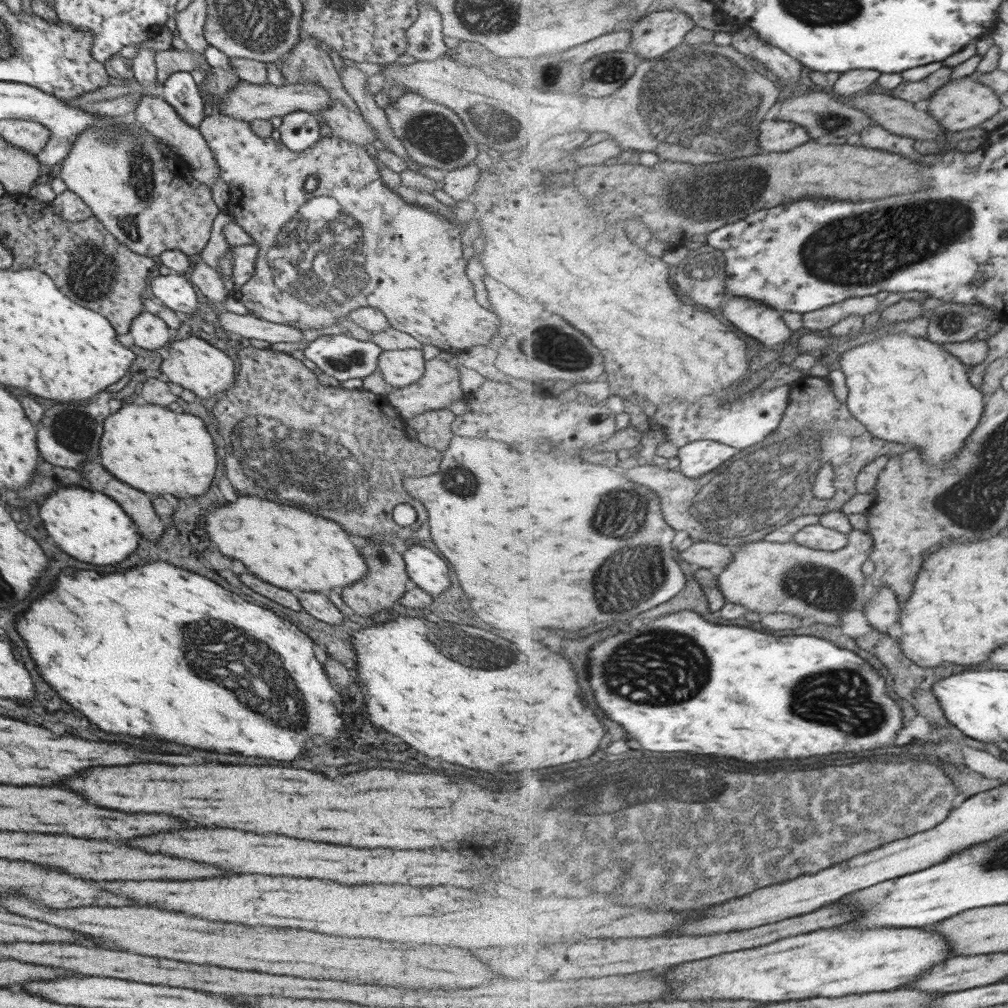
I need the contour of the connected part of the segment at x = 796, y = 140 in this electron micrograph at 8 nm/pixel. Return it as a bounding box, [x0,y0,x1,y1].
[760,118,814,152]

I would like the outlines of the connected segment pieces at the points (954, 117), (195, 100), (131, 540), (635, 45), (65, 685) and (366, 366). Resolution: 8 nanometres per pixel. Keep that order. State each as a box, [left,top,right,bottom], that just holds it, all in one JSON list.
[[927,77,1004,131],[159,71,204,128],[39,485,140,566],[631,10,695,60],[17,562,343,762],[302,334,382,382]]

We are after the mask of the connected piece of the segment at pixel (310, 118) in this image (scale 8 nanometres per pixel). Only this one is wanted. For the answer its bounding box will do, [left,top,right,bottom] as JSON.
[279,111,324,152]

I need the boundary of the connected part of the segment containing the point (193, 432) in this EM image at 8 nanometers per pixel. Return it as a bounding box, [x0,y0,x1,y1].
[99,401,215,496]

